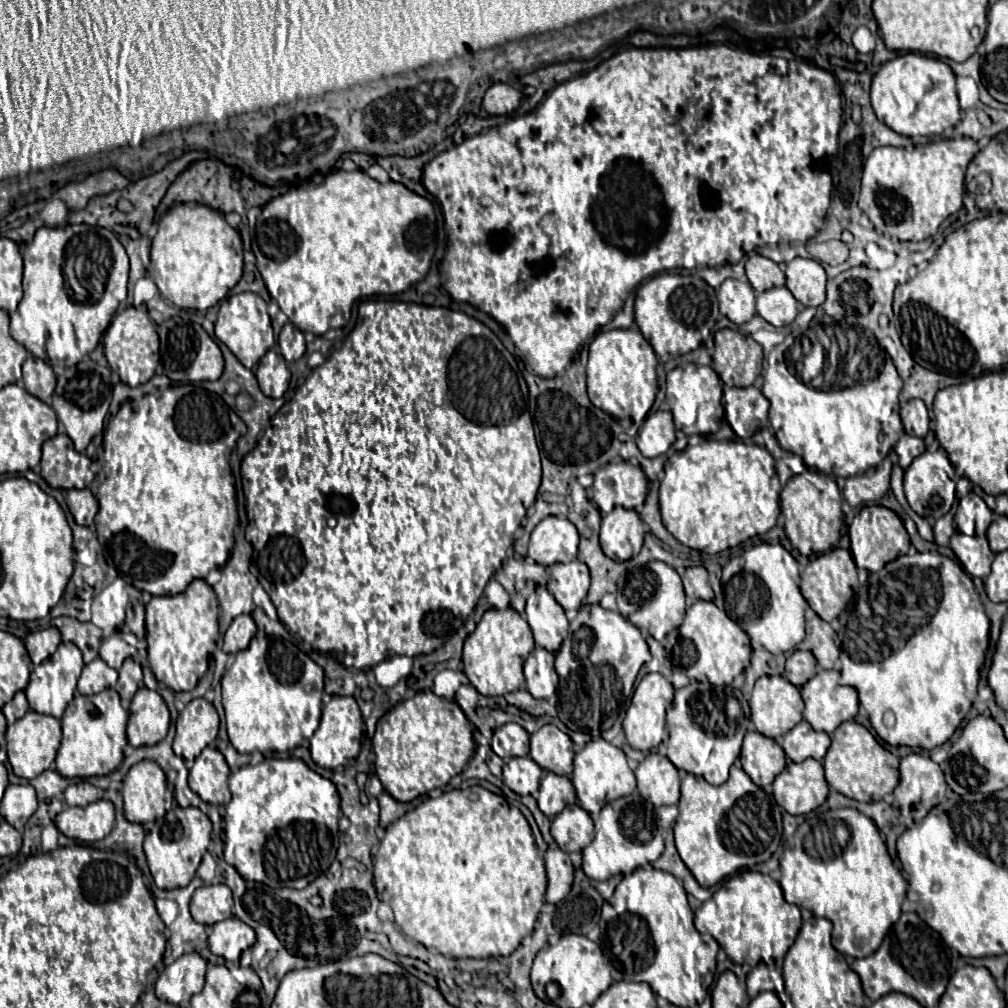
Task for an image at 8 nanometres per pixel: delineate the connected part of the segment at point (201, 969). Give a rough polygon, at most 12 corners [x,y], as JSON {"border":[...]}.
{"border":[[183,954],[161,972],[159,1000],[189,1000],[203,990],[207,960]]}

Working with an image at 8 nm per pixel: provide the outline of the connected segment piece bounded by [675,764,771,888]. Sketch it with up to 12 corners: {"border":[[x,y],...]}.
{"border":[[741,764],[711,786],[681,780],[675,844],[703,888],[771,858],[725,826],[745,794]]}

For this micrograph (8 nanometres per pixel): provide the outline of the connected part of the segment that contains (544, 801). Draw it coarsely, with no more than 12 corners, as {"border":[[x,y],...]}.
{"border":[[547,772],[539,786],[539,808],[545,816],[575,804],[567,776]]}

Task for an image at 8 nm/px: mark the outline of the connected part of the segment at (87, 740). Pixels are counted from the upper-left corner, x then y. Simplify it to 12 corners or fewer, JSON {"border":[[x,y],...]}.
{"border":[[111,688],[75,694],[57,772],[89,778],[123,760],[127,718]]}

